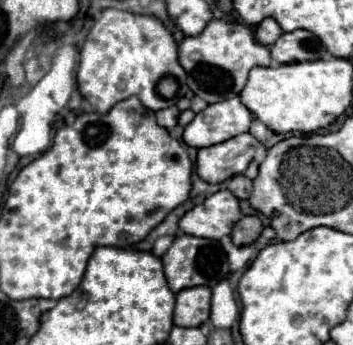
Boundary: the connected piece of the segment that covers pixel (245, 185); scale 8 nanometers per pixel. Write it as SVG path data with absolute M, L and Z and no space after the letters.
M238 174L238 176L234 176L234 178L230 178L230 180L226 182L226 188L228 188L236 198L246 200L246 198L250 196L250 192L252 192L252 180L246 178L246 176L242 176L242 174Z

